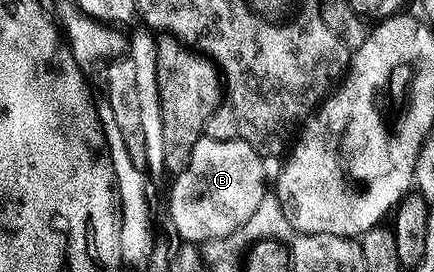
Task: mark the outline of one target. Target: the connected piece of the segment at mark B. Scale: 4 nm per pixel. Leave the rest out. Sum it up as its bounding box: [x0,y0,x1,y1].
[167,137,265,245]

